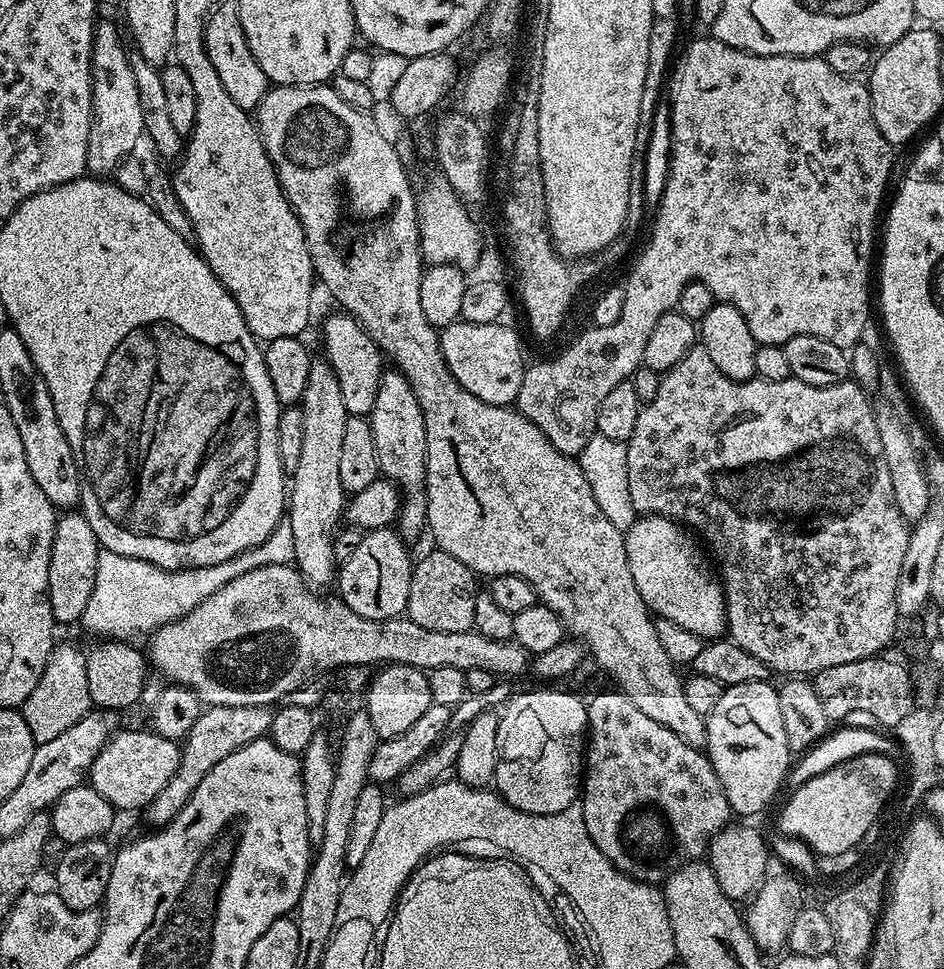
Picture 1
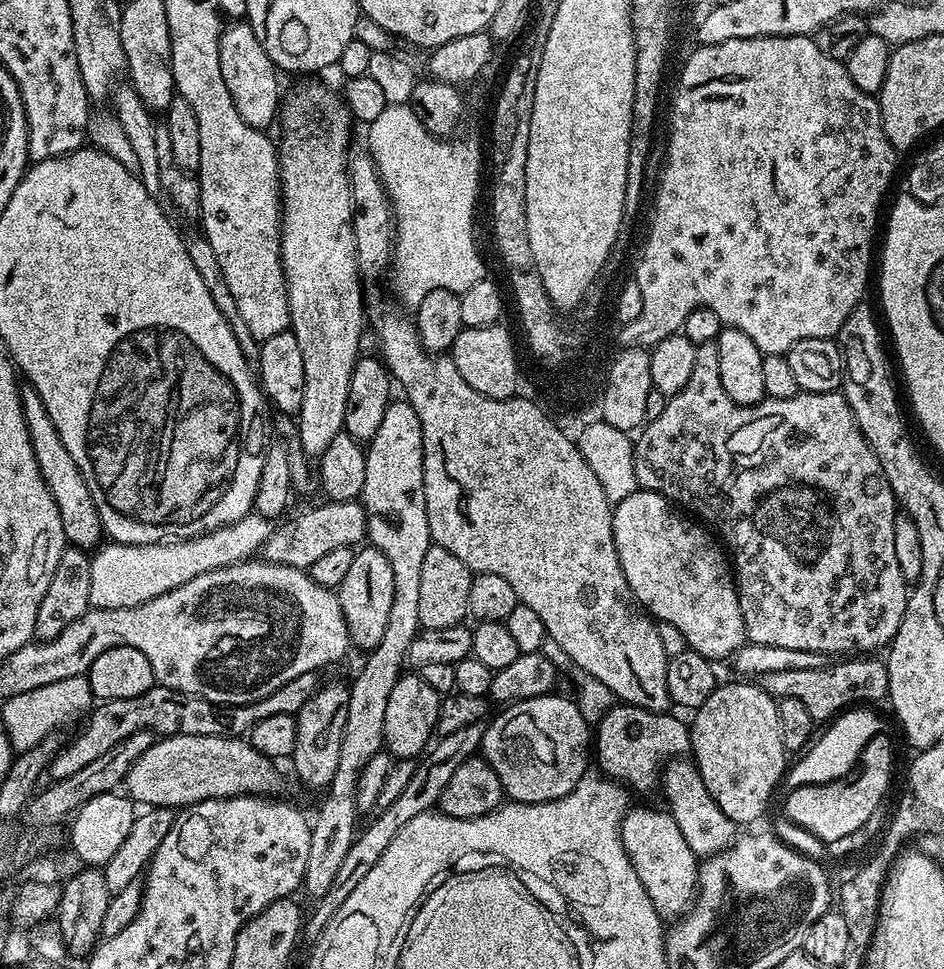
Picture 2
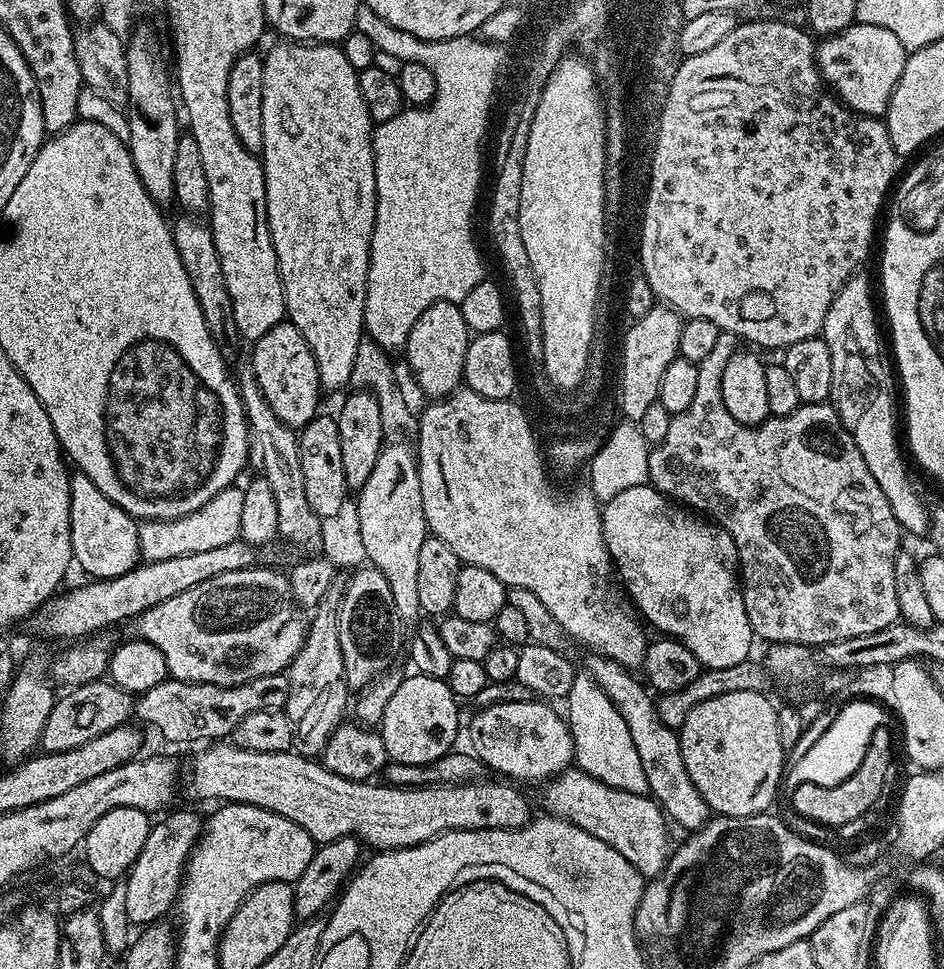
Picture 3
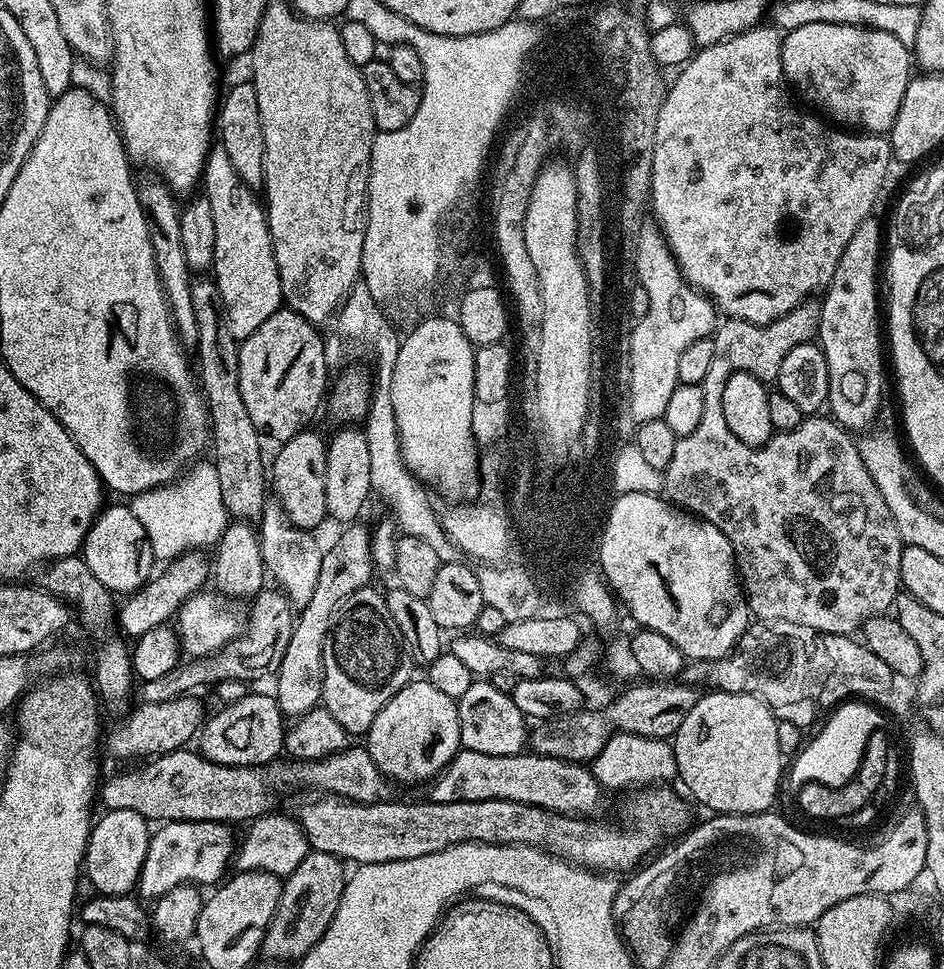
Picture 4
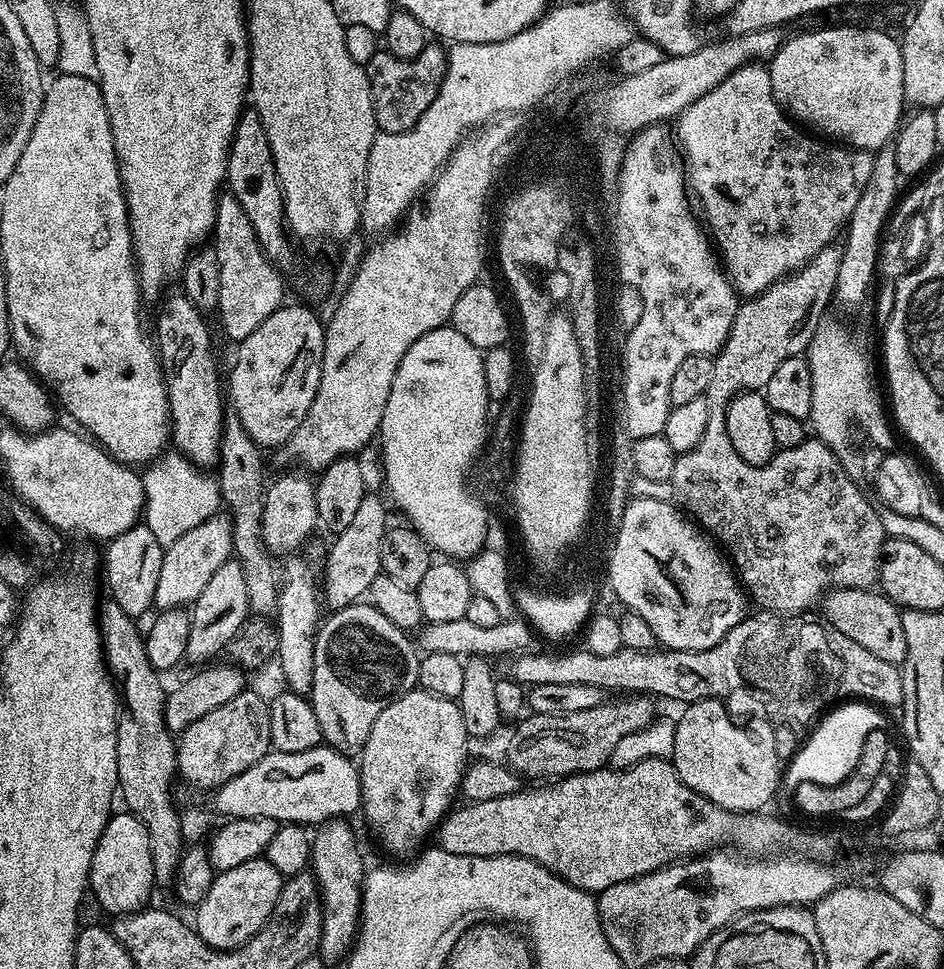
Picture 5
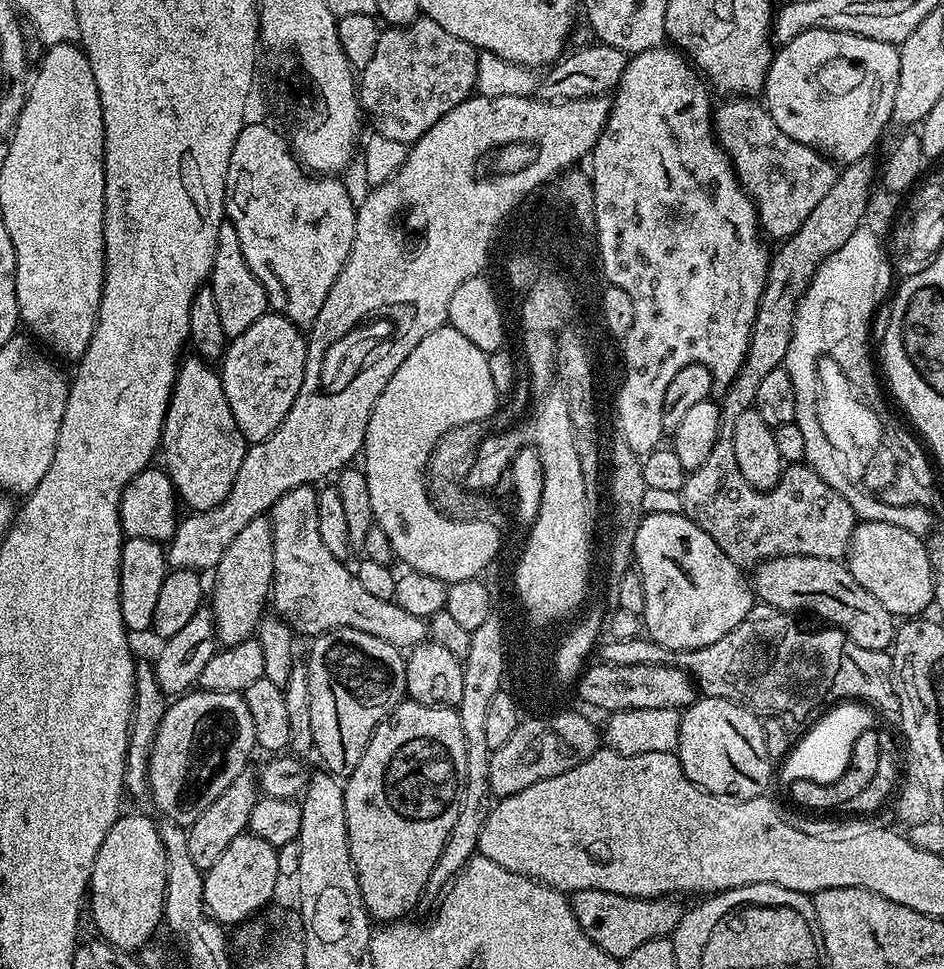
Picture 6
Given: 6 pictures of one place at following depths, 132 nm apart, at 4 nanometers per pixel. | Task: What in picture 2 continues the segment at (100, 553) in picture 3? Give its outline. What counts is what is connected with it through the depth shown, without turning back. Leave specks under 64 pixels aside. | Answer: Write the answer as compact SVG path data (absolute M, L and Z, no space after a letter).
M31 386L21 387L20 401L22 414L26 418L26 430L30 434L30 446L34 446L34 458L38 458L38 470L42 470L46 486L50 494L54 494L54 502L58 502L65 541L74 548L95 549L101 543L104 528L100 524L100 515L94 506L82 470L76 465L74 458L70 458L70 450L66 450L62 438L58 438L58 430L54 430L54 422L50 422L50 414L46 414L46 406L42 406L38 390Z

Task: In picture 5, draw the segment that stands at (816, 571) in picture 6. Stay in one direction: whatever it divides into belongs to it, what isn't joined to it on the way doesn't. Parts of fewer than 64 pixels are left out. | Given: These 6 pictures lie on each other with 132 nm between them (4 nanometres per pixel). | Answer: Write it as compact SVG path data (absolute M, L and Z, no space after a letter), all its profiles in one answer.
M863 588L831 589L825 593L821 606L825 616L823 619L829 627L845 634L852 642L886 662L896 665L903 663L908 647L901 624L901 609L883 593Z

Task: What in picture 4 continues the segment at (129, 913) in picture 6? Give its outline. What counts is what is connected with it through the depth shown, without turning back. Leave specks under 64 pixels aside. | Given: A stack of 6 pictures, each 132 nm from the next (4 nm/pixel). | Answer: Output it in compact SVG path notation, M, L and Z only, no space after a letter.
M108 810L105 816L95 821L92 832L88 835L88 851L84 854L83 871L94 882L97 893L102 896L127 896L140 883L142 862L146 862L146 850L150 839L150 824L142 814L134 810Z

